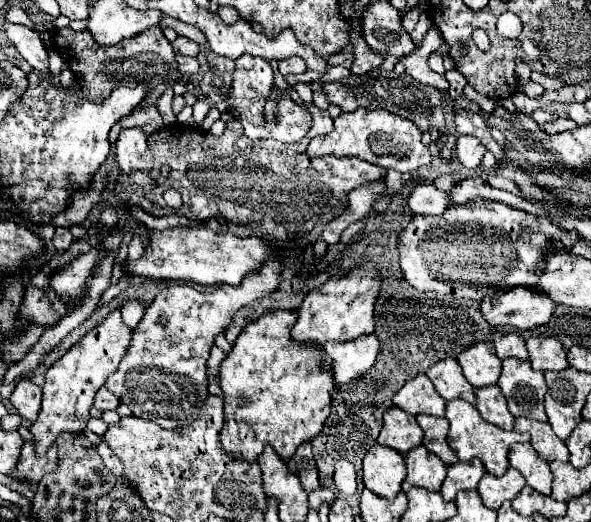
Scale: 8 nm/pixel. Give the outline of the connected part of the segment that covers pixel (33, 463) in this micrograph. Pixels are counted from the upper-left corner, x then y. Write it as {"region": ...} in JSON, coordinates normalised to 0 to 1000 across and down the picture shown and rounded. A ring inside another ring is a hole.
{"region":[[[46,845],[36,860],[29,906],[42,910],[49,929],[59,929],[76,906],[83,906],[93,895],[93,883],[96,883],[96,852],[93,849],[90,849],[90,856],[83,856],[83,864],[76,872],[63,872],[59,849]]]}

